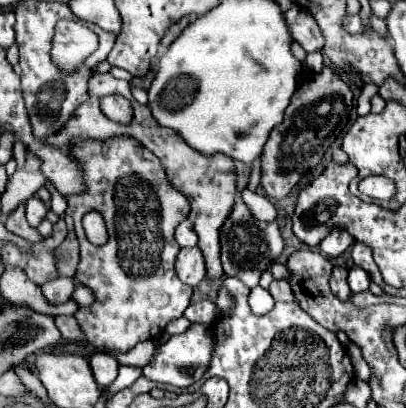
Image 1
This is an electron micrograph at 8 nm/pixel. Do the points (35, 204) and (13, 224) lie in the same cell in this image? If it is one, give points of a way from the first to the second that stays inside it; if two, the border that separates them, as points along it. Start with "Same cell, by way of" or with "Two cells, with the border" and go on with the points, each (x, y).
Two cells, with the border (26, 204), (25, 215), (27, 221), (29, 222), (29, 225), (31, 225), (31, 227), (37, 228)

